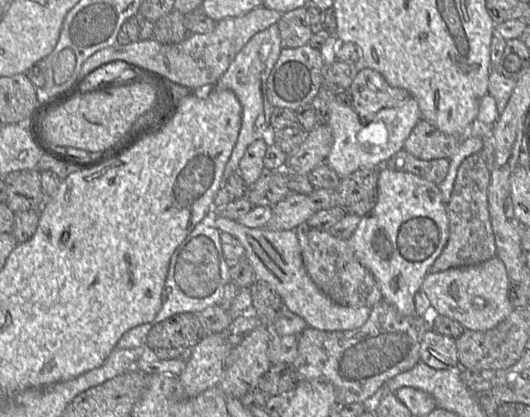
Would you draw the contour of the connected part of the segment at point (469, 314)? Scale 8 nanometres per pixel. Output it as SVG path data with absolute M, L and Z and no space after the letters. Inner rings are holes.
M495 256L474 266L450 268L439 273L429 272L421 290L431 303L431 315L449 317L468 330L487 331L506 319L514 309L508 297L509 285L506 267Z

